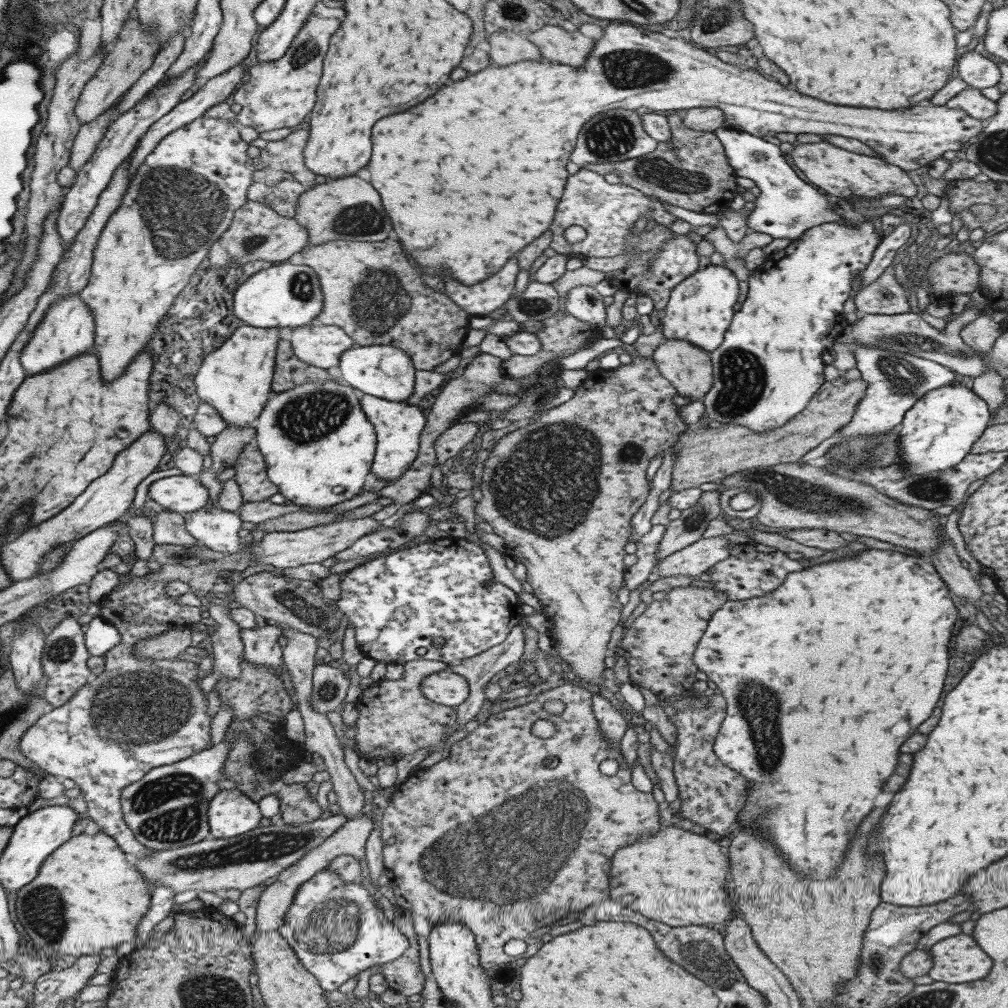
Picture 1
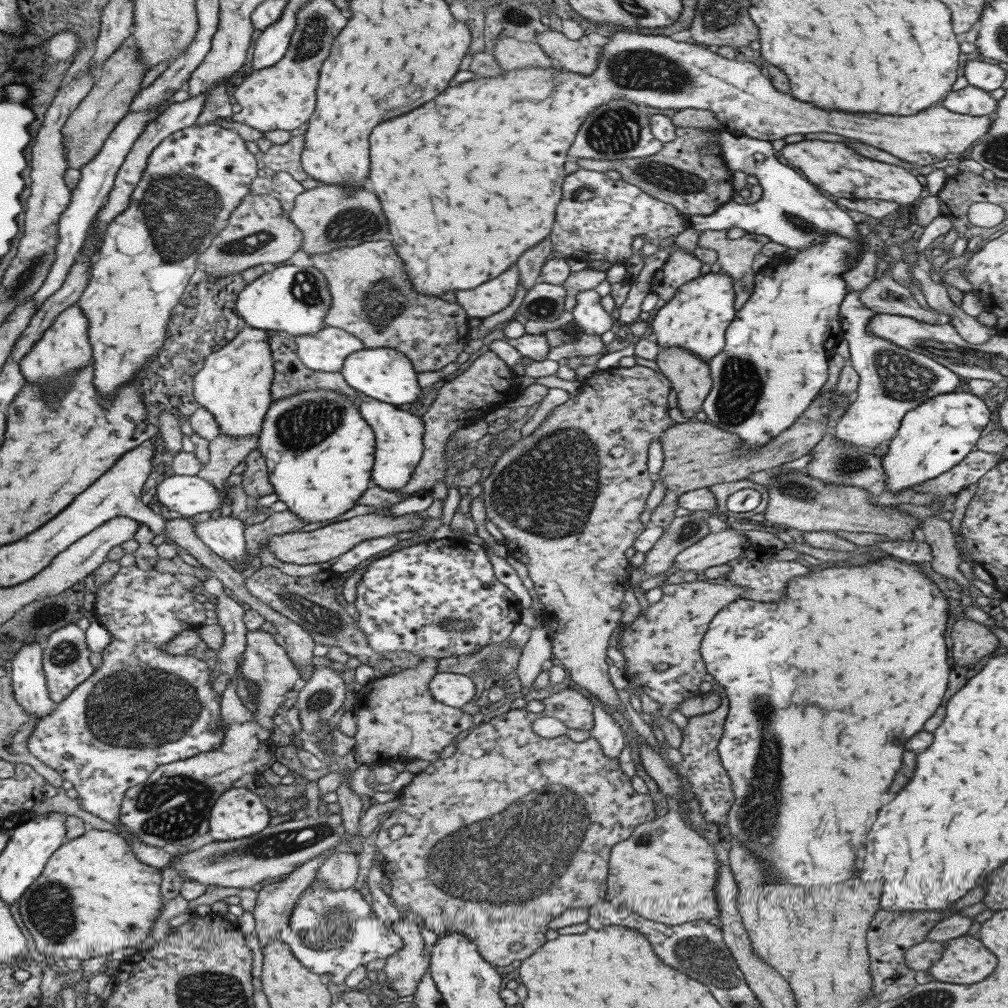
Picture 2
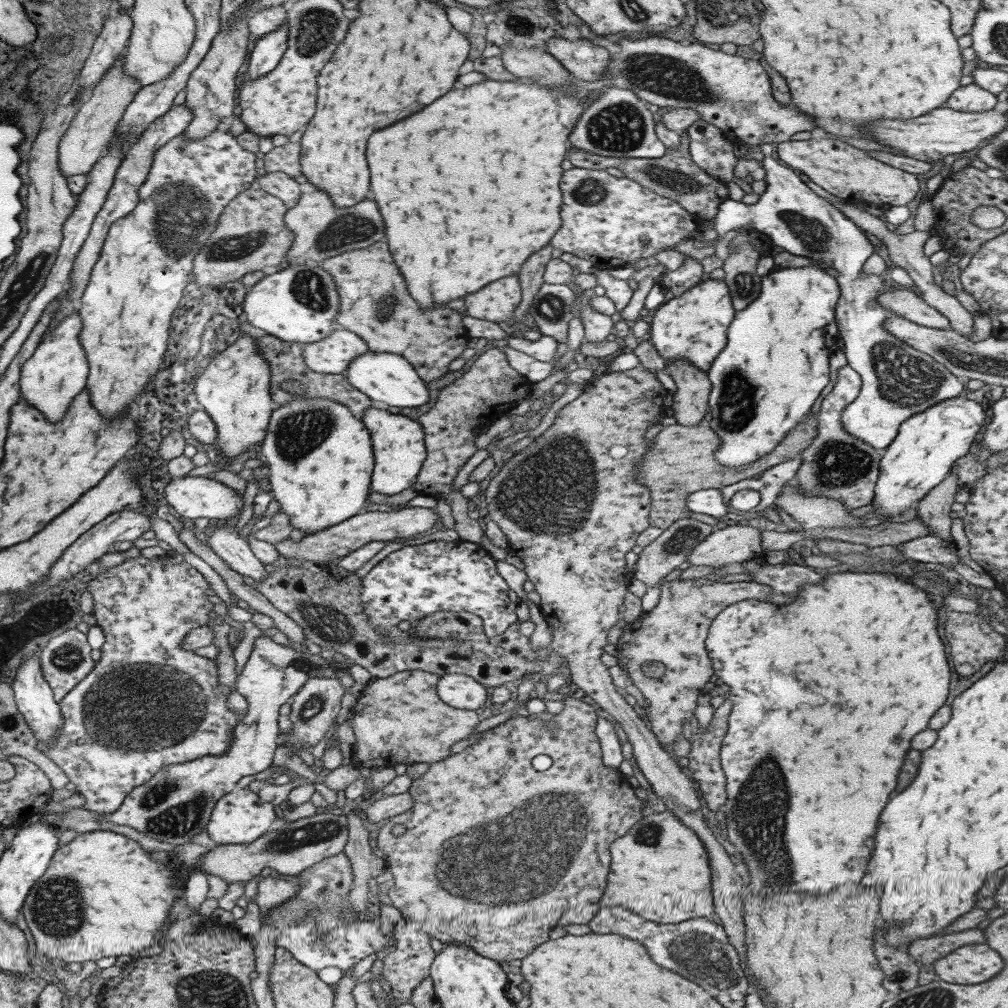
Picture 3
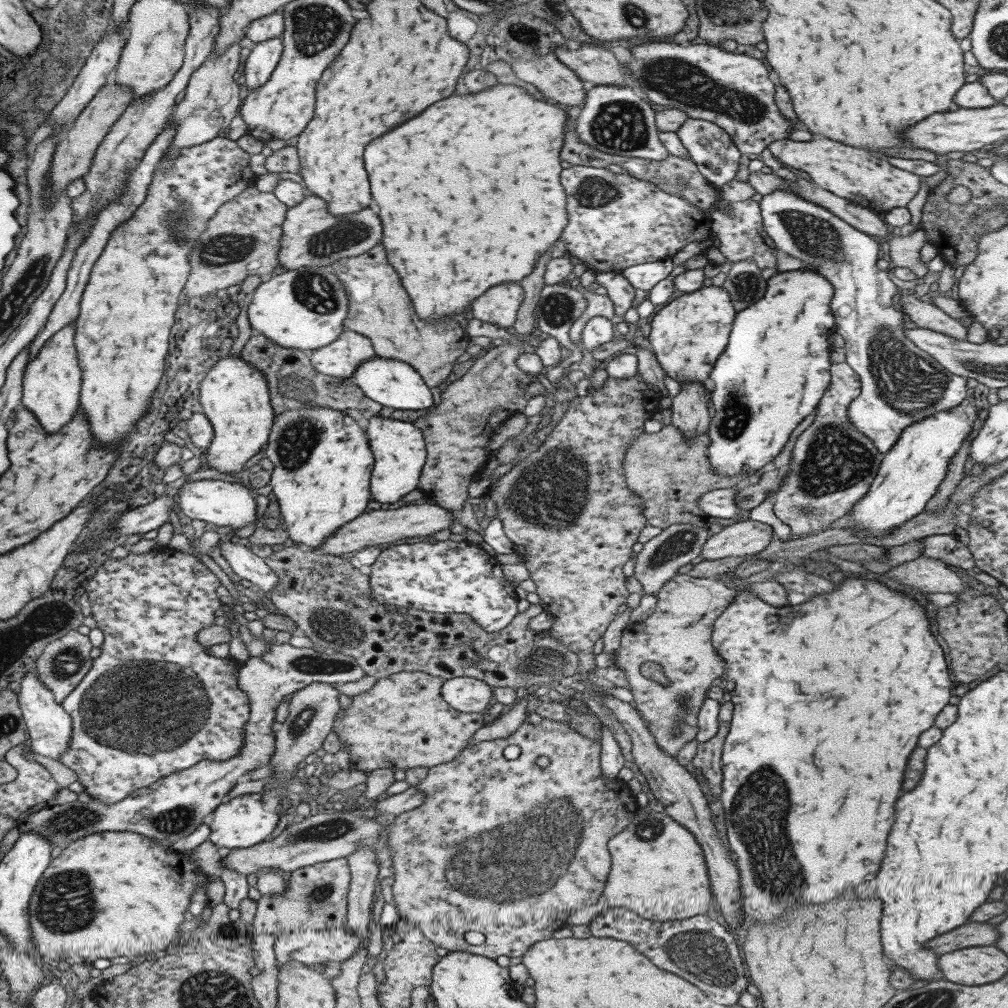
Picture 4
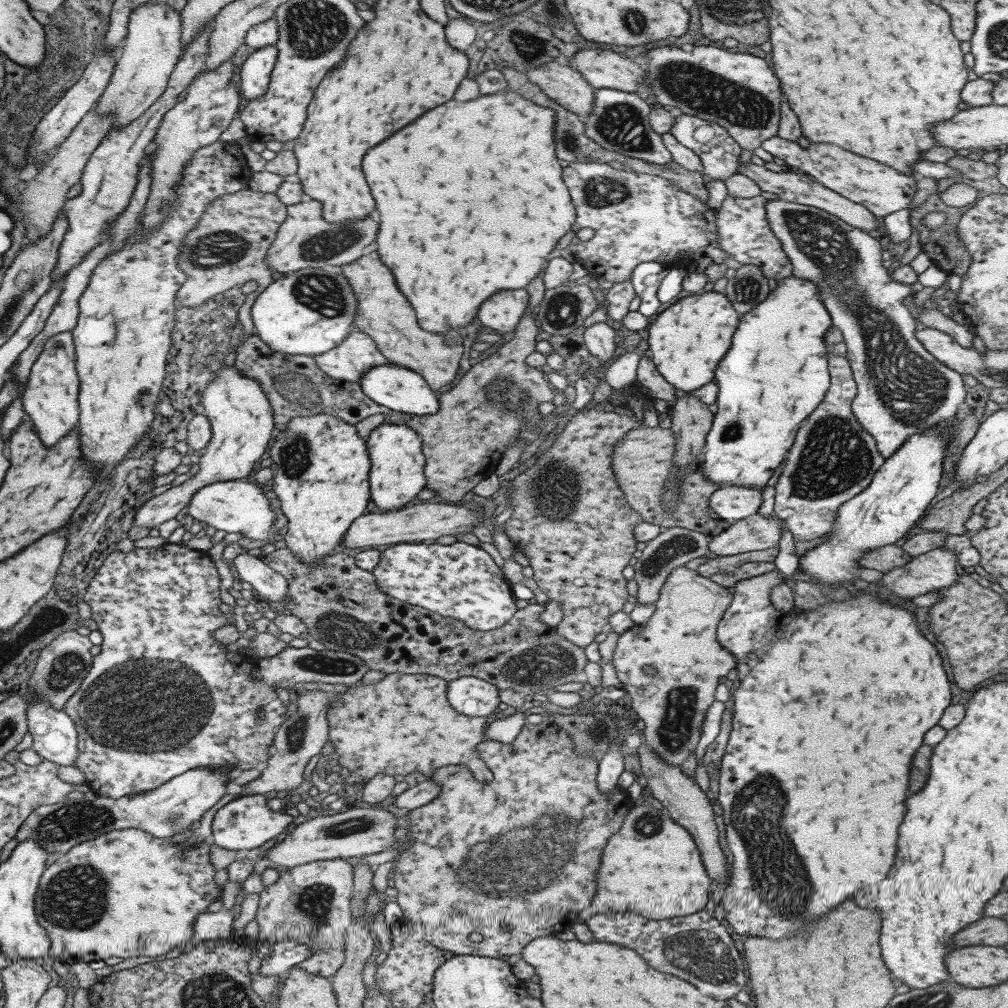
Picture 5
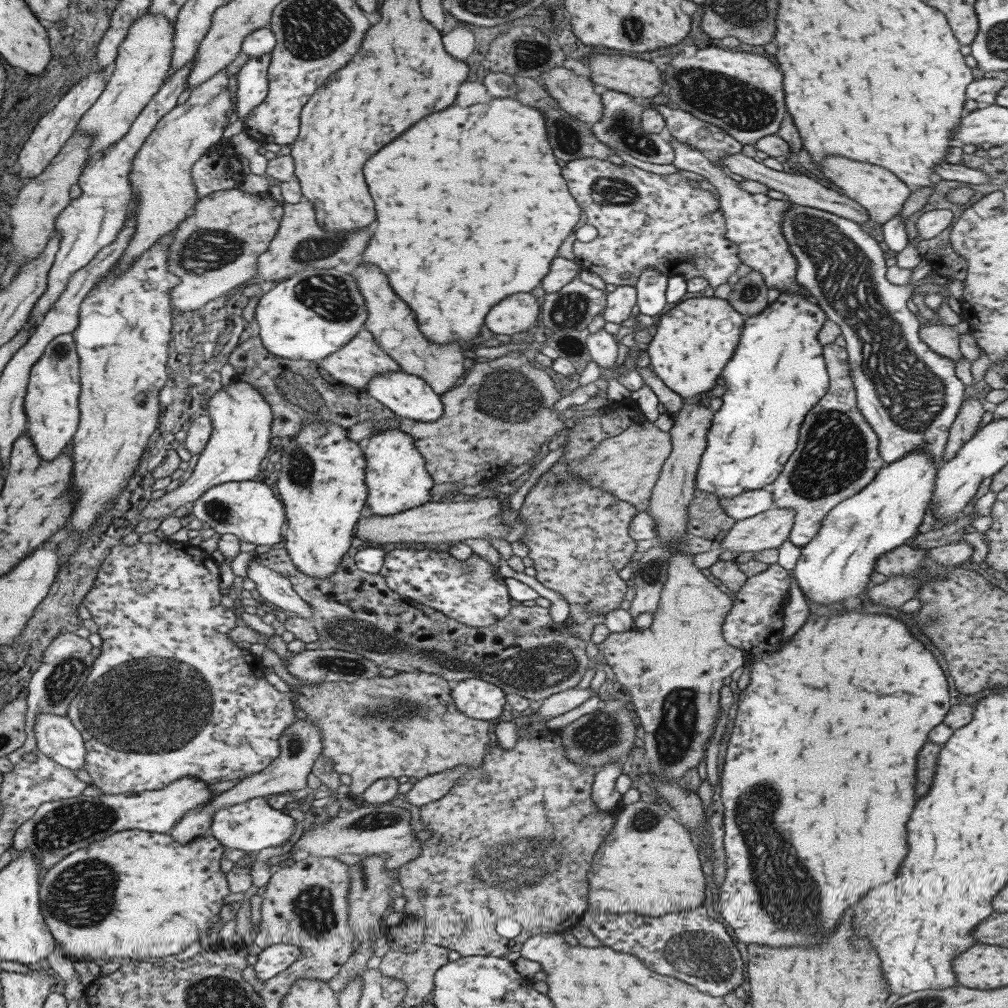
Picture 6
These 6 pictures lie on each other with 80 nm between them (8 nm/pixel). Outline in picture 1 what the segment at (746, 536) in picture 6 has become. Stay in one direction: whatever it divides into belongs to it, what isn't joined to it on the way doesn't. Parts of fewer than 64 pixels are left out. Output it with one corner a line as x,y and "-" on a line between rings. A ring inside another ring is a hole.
721,536
701,538
674,552
651,571
652,578
666,578
684,575
698,577
713,567
717,562
725,560
731,544

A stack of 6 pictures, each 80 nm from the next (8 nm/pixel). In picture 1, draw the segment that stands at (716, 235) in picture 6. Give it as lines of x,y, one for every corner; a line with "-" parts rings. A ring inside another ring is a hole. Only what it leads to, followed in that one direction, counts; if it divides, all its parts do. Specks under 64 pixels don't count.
580,167
574,174
569,175
561,200
555,208
555,216
551,220
552,239
548,247
556,253
584,258
611,258
624,252
625,238
639,217
646,218
648,224
659,224
669,227
676,218
667,213
659,200
652,200
630,185
607,183
602,175
-
567,227
581,227
586,235
573,244
563,238

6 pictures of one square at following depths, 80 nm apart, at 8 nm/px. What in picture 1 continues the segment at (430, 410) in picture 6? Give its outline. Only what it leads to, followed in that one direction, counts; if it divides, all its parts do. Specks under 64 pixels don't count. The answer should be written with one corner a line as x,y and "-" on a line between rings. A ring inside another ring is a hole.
356,345
341,353
337,368
341,372
341,380
351,388
377,398
393,402
407,401
413,392
415,369
407,354
399,348
389,345

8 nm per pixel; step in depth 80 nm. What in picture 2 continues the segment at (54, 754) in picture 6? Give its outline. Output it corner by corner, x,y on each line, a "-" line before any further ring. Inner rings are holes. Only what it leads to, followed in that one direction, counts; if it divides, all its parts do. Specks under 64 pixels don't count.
33,642
22,644
10,660
13,698
36,720
43,719
56,707
47,695
41,659
42,645

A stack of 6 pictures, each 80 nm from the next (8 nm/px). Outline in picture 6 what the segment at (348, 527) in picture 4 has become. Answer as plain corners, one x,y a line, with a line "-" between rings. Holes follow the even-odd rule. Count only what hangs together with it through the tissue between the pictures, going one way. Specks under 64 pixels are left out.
493,497
469,499
467,501
458,501
453,503
438,500
433,502
430,500
428,503
422,504
421,506
413,507
409,510
404,510
403,512
398,512
394,515
367,515
367,517
363,517
355,523
352,530
352,536
364,541
363,544
368,544
368,542
378,542
378,544
381,544
381,547
385,543
390,542
393,544
395,544
395,542
456,543
458,541
465,540
465,538
485,539
487,536
493,536
493,538
501,538
501,540
503,540
503,538
507,536
507,525
503,524
503,512
501,512
501,504

